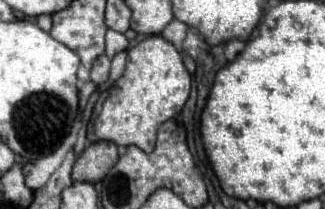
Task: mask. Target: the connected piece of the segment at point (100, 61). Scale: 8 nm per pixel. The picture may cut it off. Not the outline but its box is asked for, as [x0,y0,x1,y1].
[92,54,110,84]

